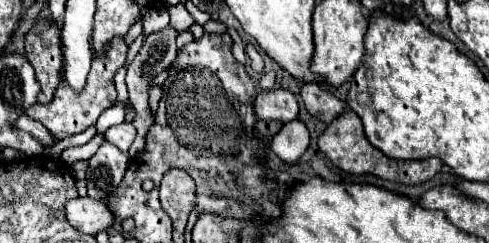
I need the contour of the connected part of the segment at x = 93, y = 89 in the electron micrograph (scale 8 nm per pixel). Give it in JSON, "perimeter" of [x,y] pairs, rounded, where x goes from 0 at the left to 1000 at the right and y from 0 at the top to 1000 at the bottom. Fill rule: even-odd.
{"perimeter":[[[254,165],[229,173],[229,189],[221,189],[221,222],[213,239],[192,239],[188,247],[188,288],[180,305],[180,337],[176,337],[176,362],[168,370],[168,387],[155,387],[135,337],[127,337],[102,428],[61,436],[61,453],[53,453],[53,469],[61,486],[86,502],[110,551],[110,568],[119,568],[119,576],[139,568],[139,560],[160,551],[160,543],[172,543],[180,519],[196,510],[200,477],[217,444],[225,444],[237,420],[237,370],[233,370],[233,329],[229,321],[233,321],[237,288],[254,263],[258,214],[262,214],[262,189],[254,181]]]}

